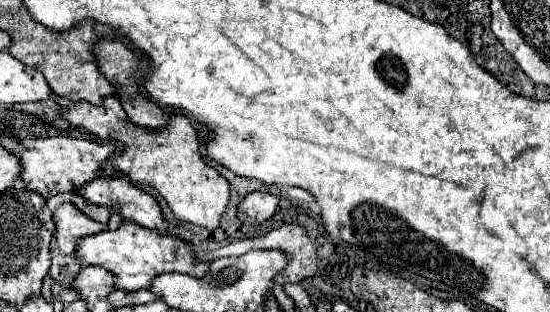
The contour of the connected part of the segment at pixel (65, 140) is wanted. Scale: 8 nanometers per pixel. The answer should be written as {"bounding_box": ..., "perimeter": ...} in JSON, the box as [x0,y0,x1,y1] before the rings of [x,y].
{"bounding_box":[18,137,116,199],"perimeter":[[[48,137],[48,139],[20,139],[18,157],[22,161],[22,179],[28,189],[40,193],[44,199],[56,193],[76,191],[78,187],[94,181],[102,165],[116,153],[116,145],[100,145],[96,141],[72,139],[72,137]]]}

